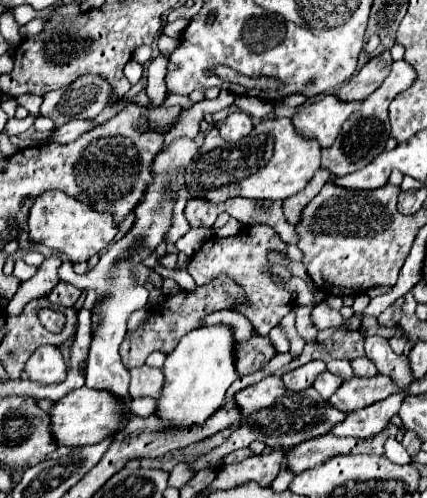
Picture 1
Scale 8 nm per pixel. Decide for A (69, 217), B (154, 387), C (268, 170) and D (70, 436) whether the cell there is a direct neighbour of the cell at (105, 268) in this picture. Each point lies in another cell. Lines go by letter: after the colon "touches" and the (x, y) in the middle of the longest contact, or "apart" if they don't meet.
A: touches (109, 244)
B: touches (129, 384)
C: touches (192, 159)
D: touches (107, 391)

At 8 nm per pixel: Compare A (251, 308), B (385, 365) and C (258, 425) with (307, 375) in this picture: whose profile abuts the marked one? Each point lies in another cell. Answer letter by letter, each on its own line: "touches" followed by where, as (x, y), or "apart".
A: apart
B: apart
C: touches (290, 387)

